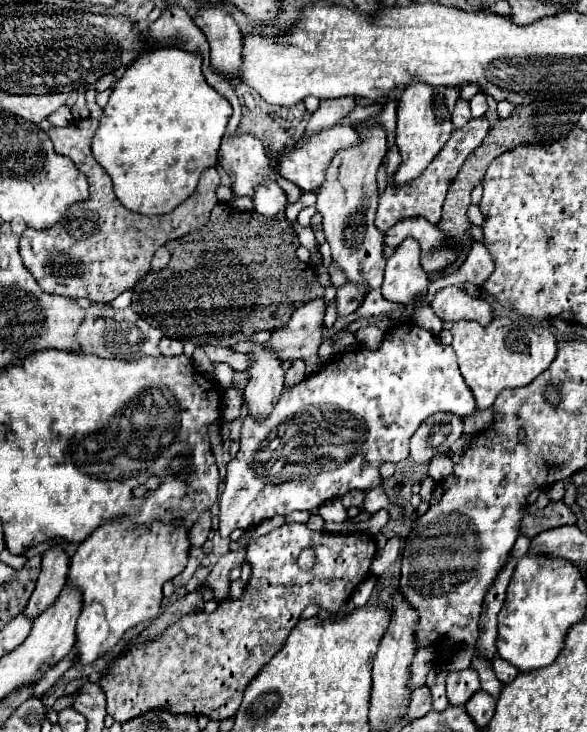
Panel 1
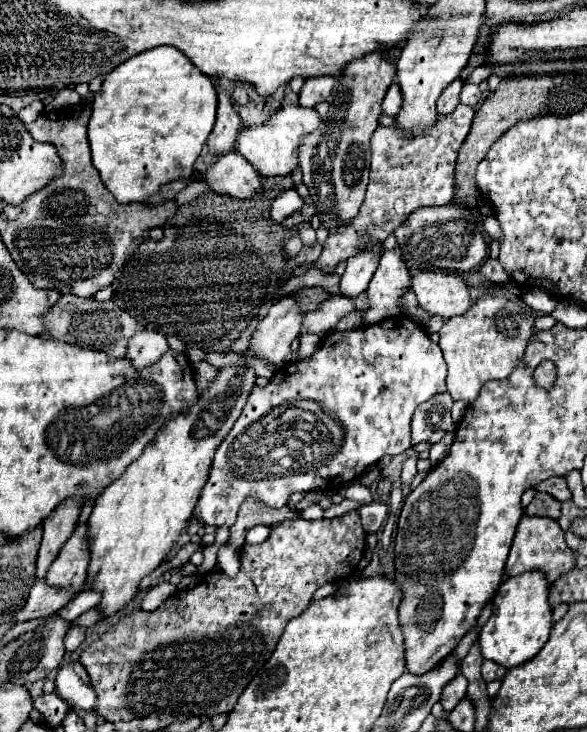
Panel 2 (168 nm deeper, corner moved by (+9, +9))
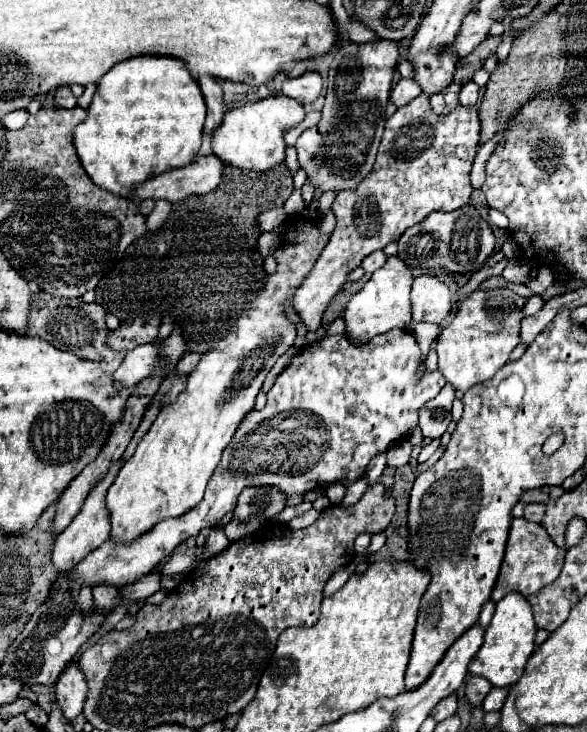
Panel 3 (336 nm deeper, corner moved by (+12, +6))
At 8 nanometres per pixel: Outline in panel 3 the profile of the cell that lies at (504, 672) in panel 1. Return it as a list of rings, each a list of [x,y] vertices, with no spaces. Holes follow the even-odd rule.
[[[472,675],[466,681],[466,699],[470,701],[470,705],[480,705],[490,689],[492,683],[488,683],[488,679],[484,679],[482,675]]]

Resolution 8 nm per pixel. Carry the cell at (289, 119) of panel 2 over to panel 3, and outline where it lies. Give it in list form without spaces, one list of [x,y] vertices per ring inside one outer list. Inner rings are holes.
[[[276,95],[252,105],[228,109],[220,129],[216,129],[212,135],[214,155],[220,157],[226,165],[238,169],[268,171],[272,167],[278,167],[284,163],[284,153],[288,147],[284,141],[286,131],[298,127],[304,121],[304,117],[304,107],[294,99],[288,99],[286,95]]]

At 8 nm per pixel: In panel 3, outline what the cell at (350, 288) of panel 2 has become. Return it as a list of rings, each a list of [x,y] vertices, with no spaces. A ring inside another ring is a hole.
[[[374,251],[374,253],[370,253],[366,259],[362,259],[360,267],[364,269],[366,275],[370,275],[370,273],[374,273],[376,269],[380,269],[384,263],[386,263],[386,255],[384,255],[384,251]]]

